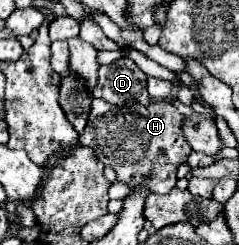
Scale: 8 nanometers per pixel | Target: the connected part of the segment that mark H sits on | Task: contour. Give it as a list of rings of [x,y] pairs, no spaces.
[[[94,100],[88,124],[86,124],[84,132],[80,134],[80,144],[92,148],[100,162],[114,168],[118,174],[118,180],[126,182],[130,186],[130,190],[134,186],[138,186],[138,182],[144,182],[144,176],[150,174],[150,182],[146,182],[150,186],[150,190],[158,192],[158,194],[168,194],[176,186],[178,166],[182,162],[186,162],[188,156],[192,154],[192,148],[184,138],[182,126],[184,126],[184,116],[178,112],[178,108],[170,100],[152,102],[152,106],[124,106],[124,108],[112,106],[106,100]]]

